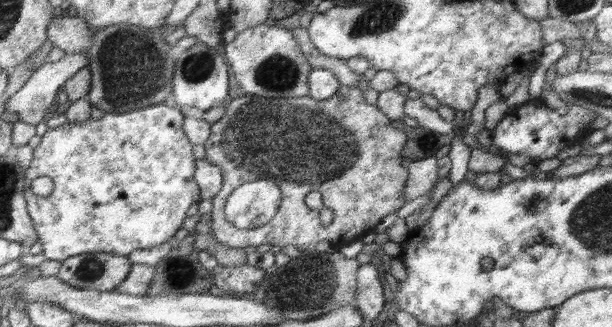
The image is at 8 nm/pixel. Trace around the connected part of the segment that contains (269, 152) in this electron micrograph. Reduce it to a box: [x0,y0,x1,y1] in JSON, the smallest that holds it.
[203,85,410,253]

